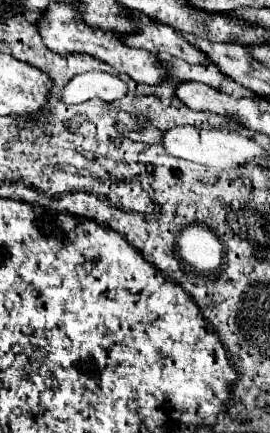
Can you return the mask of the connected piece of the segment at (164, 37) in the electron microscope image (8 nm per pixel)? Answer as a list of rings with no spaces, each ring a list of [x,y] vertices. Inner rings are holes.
[[[144,17],[142,33],[124,35],[124,43],[130,45],[130,47],[152,51],[152,53],[180,57],[180,59],[194,63],[194,65],[208,63],[208,57],[204,53],[200,57],[200,49],[194,47],[188,39],[184,39],[182,33],[178,33],[176,29],[172,29],[168,25],[150,21],[148,17]]]

